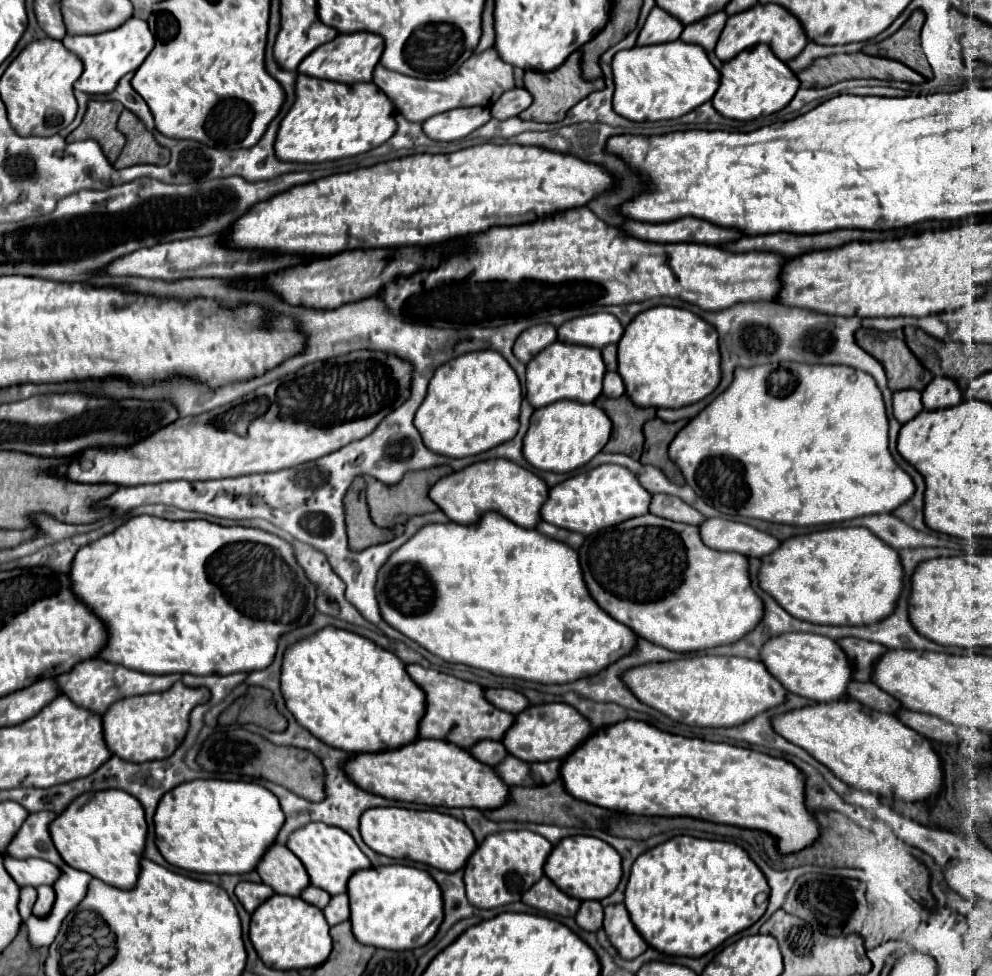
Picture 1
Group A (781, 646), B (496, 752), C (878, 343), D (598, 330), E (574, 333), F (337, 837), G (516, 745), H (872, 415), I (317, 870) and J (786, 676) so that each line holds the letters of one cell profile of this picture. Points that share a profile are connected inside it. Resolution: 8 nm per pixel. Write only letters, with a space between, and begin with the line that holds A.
A J
B
C
D E
F I
G
H

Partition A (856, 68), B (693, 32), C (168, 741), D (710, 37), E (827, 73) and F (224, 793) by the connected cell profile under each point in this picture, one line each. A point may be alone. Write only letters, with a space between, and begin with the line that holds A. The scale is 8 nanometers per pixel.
A E
B D
C
F

